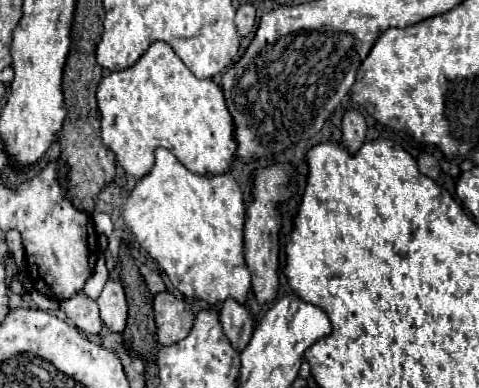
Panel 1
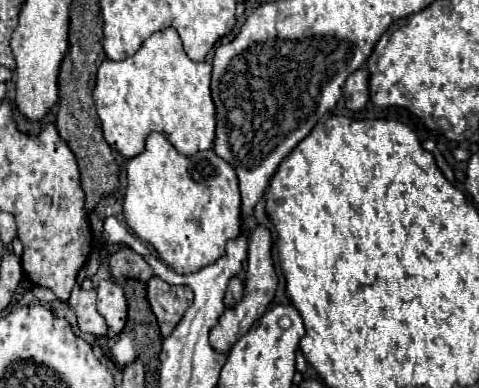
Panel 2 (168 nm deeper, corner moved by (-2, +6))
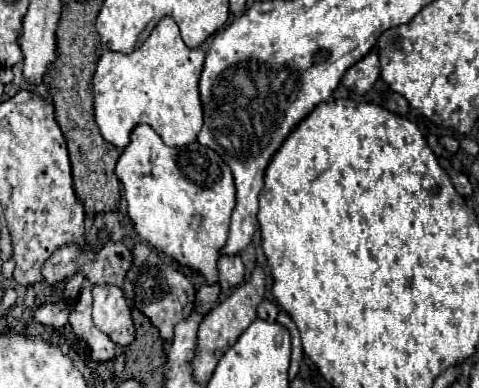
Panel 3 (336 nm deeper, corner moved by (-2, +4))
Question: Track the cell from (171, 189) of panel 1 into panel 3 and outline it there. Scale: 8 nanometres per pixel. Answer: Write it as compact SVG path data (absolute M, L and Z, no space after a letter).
M139 124L131 132L131 142L123 150L115 174L123 184L127 214L133 222L135 232L147 240L157 252L165 254L179 266L187 266L199 272L209 284L217 280L217 258L229 232L229 218L235 208L235 184L229 166L211 150L199 142L183 148L167 146L161 136L147 124Z

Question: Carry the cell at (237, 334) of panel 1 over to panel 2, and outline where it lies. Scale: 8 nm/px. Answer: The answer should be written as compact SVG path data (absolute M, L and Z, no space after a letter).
M233 276L225 292L225 306L235 306L241 300L241 296L243 296L243 282L237 276Z

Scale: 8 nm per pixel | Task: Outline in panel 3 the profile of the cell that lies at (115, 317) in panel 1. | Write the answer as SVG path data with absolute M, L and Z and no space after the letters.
M93 286L93 322L115 344L127 346L133 342L135 328L131 310L117 286Z

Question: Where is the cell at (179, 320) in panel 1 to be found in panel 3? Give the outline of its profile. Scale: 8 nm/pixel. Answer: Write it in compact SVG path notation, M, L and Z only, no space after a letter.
M137 244L133 248L133 266L125 276L123 292L131 296L133 304L151 320L153 326L157 326L163 340L173 338L173 326L181 318L187 318L195 304L195 286L187 280L187 276L145 244Z

